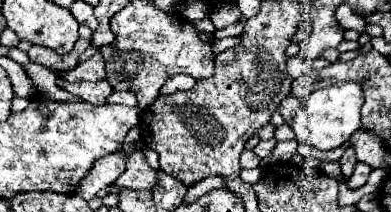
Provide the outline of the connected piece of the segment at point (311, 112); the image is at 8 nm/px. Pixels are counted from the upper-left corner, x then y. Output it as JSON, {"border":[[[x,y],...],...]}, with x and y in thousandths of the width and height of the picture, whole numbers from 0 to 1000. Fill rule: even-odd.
{"border":[[[867,387],[826,425],[806,425],[780,491],[760,509],[749,557],[734,575],[765,670],[785,670],[816,708],[852,708],[877,689],[893,642],[923,594],[918,528],[928,500],[928,425],[908,387]]]}

